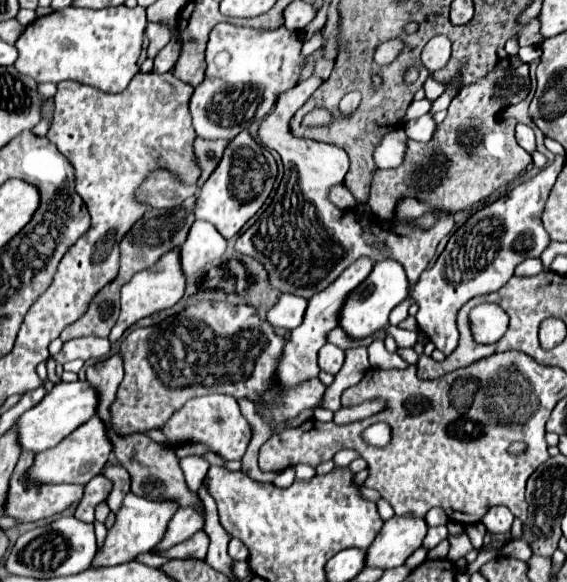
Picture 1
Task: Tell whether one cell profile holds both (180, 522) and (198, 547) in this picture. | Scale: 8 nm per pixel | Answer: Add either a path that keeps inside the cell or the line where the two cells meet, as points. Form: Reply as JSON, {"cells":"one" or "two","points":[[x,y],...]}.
{"cells":"two","points":[[160,554],[160,552],[166,552],[167,549],[172,549],[175,545],[183,543],[183,541],[186,541],[203,529]]}

